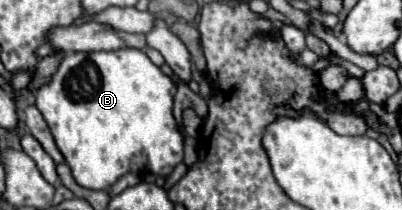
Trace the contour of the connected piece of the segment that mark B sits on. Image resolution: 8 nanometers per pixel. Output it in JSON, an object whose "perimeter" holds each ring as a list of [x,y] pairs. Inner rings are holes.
{"perimeter":[[[120,48],[110,52],[74,52],[66,54],[50,82],[36,90],[36,108],[48,122],[56,146],[72,168],[76,182],[90,190],[108,190],[126,172],[148,170],[156,176],[170,176],[174,166],[184,160],[184,138],[172,116],[174,94],[174,82],[152,64],[144,50]]]}

